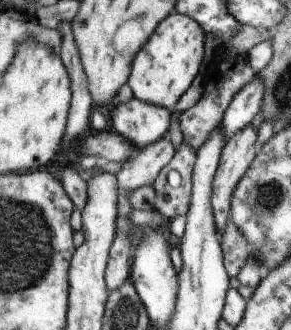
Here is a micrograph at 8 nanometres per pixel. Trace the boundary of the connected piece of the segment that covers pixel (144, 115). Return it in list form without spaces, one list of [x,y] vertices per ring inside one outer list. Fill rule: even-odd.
[[[130,98],[126,103],[113,104],[110,108],[110,117],[111,129],[117,132],[123,140],[129,140],[129,144],[135,146],[137,150],[143,150],[147,144],[153,144],[159,138],[163,138],[169,128],[169,111],[167,109],[141,102],[137,98]]]

